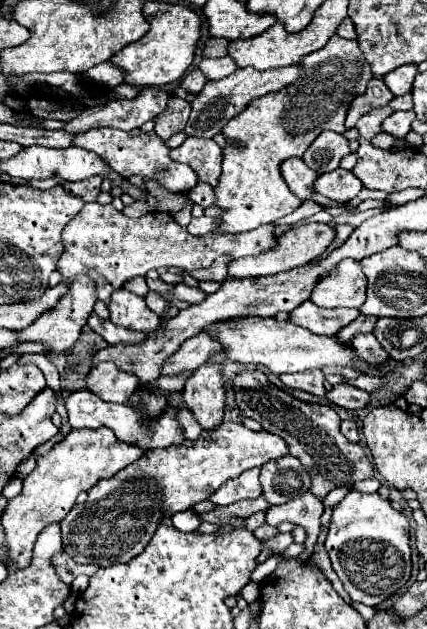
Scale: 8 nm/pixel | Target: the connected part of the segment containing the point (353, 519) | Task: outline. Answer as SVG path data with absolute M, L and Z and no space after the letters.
M351 490L333 508L325 548L351 600L363 602L365 606L379 606L385 598L399 592L411 576L409 520L393 510L389 500L379 494Z

